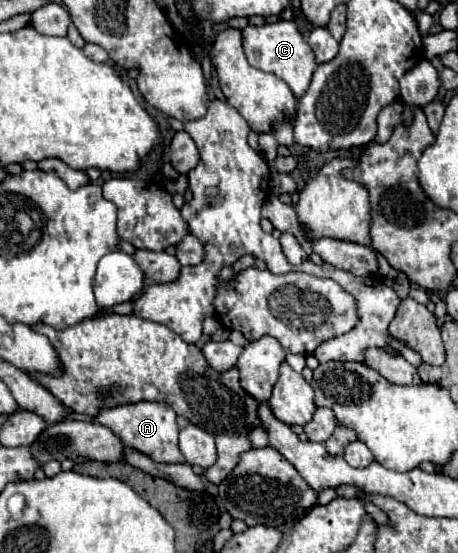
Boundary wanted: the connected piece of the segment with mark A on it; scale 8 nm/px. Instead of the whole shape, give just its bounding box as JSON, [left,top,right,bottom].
[95,401,185,463]

